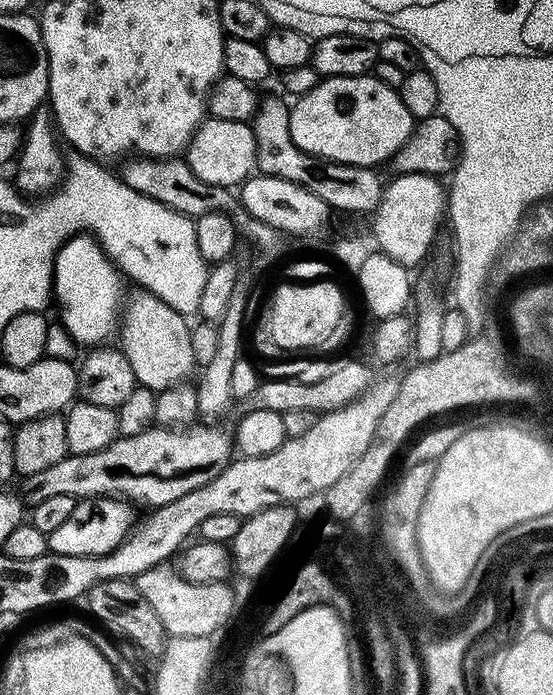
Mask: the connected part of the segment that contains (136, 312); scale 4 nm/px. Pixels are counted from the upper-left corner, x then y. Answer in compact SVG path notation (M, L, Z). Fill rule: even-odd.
M136 291L123 305L122 319L118 325L118 344L134 370L139 387L149 388L157 394L167 392L177 384L185 383L188 375L197 371L192 329L189 321L184 321L187 320L185 313L166 306L166 302L148 291Z

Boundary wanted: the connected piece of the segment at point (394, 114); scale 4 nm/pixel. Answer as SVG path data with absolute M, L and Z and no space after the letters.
M374 74L366 76L325 76L308 93L291 105L289 114L290 136L297 146L309 156L321 161L353 164L375 169L378 164L391 161L392 157L412 136L414 121L410 110L402 103L399 91L386 86Z

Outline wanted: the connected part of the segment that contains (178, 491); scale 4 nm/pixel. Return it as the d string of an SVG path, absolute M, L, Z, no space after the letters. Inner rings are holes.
M196 422L188 427L153 426L142 434L120 436L110 446L98 450L94 454L69 455L62 462L42 470L42 474L34 474L23 481L22 496L29 505L42 502L42 498L55 498L58 494L70 494L77 498L123 498L133 505L148 504L149 509L160 508L164 504L182 498L182 494L190 494L190 490L198 490L198 486L206 486L210 478L218 478L222 470L234 456L234 440L224 428L216 422Z

